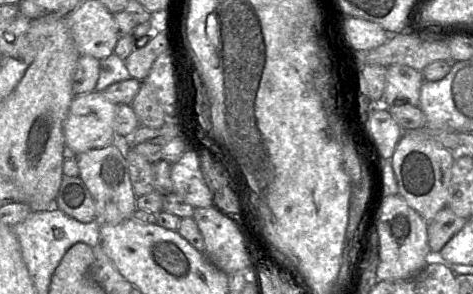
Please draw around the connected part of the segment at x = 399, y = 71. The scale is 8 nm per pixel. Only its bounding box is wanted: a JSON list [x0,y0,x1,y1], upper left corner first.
[381,65,424,106]

